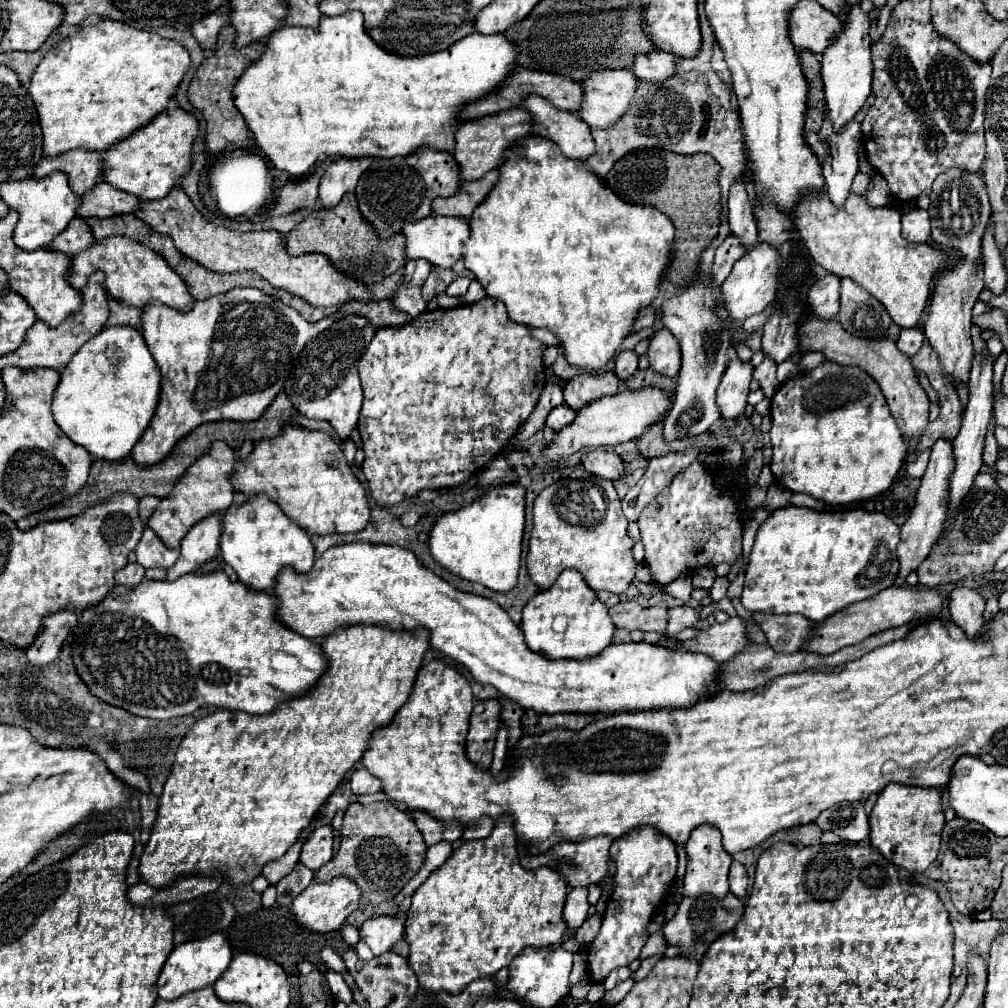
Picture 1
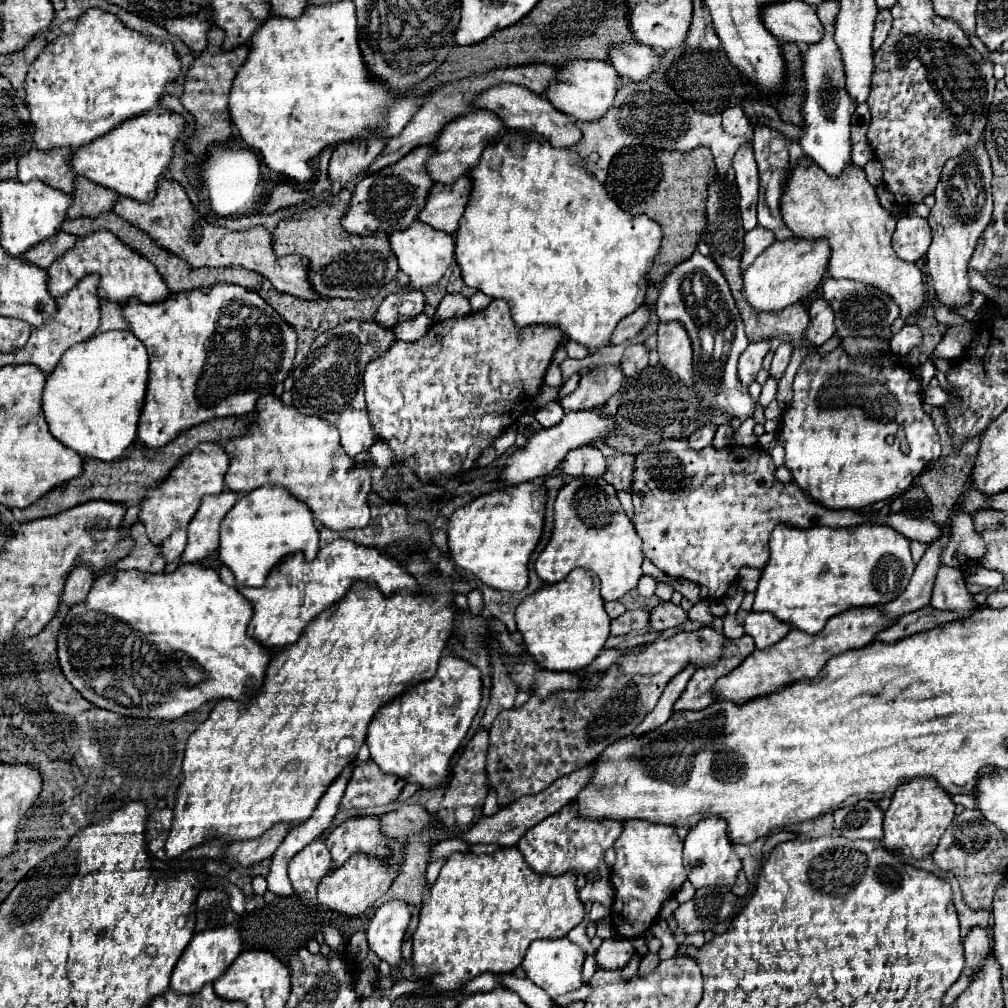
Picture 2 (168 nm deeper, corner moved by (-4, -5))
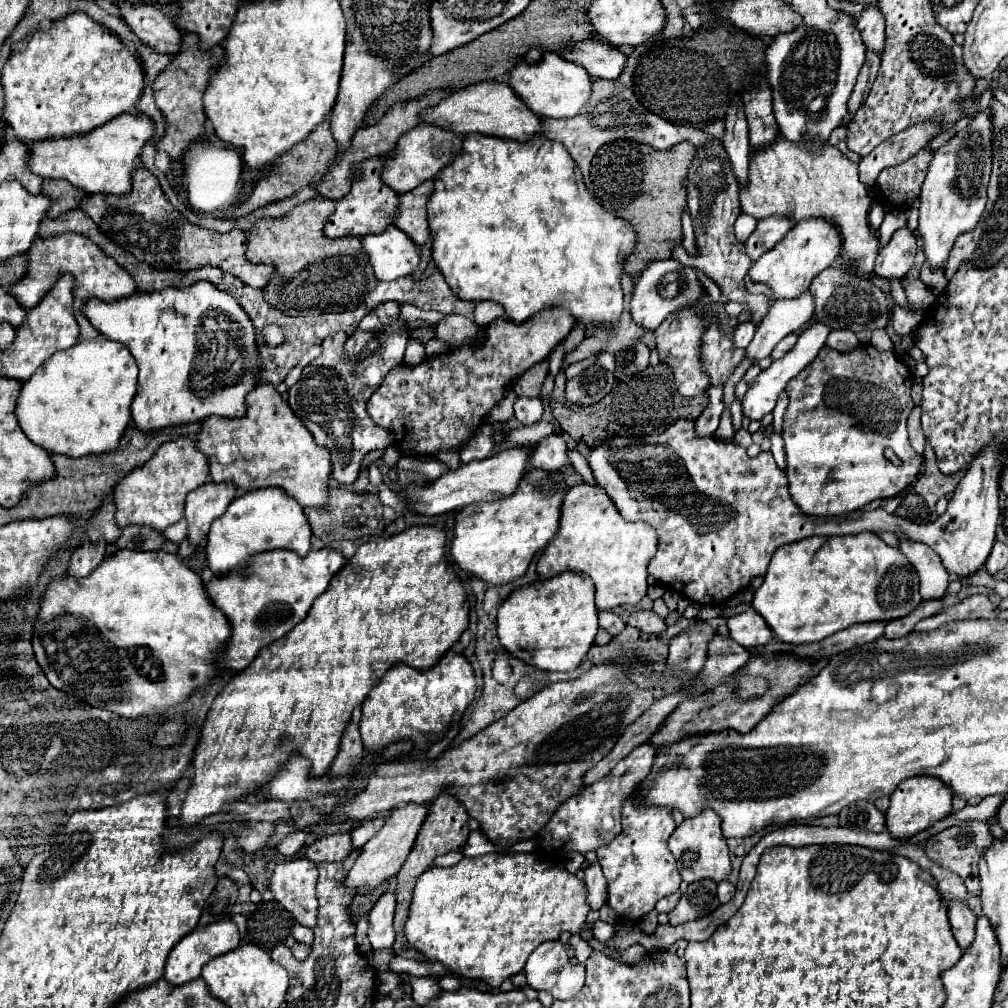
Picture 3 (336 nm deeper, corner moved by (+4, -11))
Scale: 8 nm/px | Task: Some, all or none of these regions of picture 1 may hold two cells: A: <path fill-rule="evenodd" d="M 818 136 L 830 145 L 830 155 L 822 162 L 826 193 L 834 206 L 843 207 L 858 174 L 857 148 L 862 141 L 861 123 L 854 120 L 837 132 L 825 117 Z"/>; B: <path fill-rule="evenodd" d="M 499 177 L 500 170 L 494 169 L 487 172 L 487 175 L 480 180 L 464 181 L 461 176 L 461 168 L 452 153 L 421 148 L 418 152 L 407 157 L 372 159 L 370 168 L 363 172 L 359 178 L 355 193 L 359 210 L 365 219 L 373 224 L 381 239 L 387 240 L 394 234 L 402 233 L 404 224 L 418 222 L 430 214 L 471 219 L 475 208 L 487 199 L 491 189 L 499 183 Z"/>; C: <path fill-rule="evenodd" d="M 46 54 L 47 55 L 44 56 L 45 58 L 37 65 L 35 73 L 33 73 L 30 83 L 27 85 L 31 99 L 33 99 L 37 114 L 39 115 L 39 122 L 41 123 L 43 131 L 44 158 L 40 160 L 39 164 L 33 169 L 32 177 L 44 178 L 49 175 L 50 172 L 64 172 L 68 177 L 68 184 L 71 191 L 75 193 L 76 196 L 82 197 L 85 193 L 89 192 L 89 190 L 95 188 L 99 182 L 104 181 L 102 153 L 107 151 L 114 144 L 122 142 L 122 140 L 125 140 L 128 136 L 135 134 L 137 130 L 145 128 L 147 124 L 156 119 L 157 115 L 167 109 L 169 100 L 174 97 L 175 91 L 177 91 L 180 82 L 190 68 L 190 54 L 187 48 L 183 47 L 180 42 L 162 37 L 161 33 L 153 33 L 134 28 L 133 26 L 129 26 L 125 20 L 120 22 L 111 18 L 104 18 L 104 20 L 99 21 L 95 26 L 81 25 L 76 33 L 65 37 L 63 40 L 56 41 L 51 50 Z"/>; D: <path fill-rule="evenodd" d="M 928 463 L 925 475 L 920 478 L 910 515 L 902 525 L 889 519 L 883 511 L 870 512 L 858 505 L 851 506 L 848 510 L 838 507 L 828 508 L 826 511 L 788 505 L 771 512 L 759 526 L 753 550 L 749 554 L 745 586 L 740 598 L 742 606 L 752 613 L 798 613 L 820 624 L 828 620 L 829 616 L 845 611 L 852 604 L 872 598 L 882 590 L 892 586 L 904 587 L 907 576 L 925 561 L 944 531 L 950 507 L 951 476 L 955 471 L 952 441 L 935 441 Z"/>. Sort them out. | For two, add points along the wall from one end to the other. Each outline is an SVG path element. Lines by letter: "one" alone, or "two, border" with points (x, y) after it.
A: one
B: two, border (464, 182), (453, 195), (447, 197), (439, 196), (432, 202), (431, 209), (434, 213)
C: two, border (101, 153), (77, 147), (53, 157), (44, 157)
D: two, border (900, 525), (899, 540), (895, 549), (898, 569), (892, 585)

